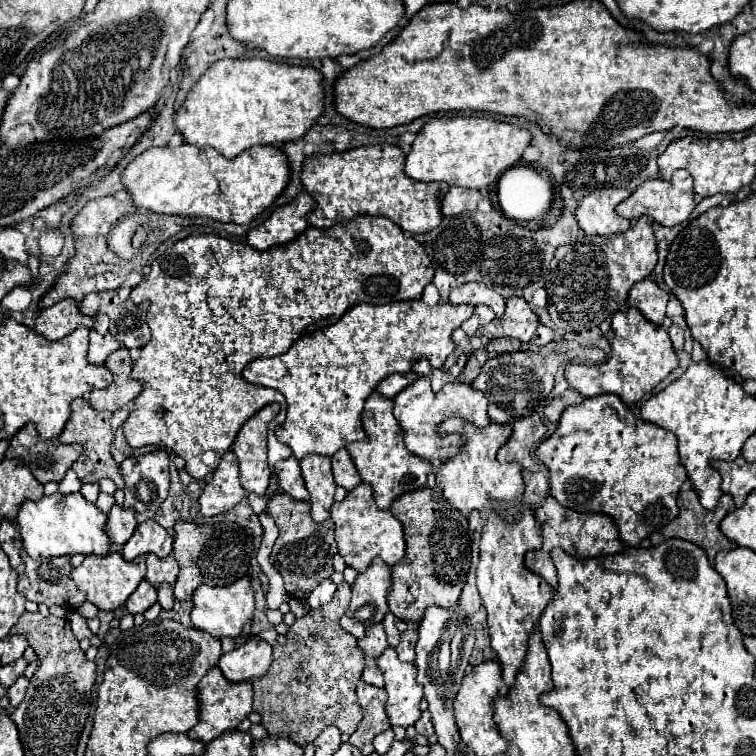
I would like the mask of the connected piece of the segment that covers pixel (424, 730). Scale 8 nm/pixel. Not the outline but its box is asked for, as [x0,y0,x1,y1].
[414,711,434,735]

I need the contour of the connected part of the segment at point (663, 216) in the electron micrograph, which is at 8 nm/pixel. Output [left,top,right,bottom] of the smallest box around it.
[616,169,694,227]

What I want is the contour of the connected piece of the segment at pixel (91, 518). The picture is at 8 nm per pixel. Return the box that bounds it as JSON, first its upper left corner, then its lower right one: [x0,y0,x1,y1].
[16,491,110,559]

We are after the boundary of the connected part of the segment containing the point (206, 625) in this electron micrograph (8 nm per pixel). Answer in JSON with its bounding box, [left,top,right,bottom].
[190,577,256,639]

